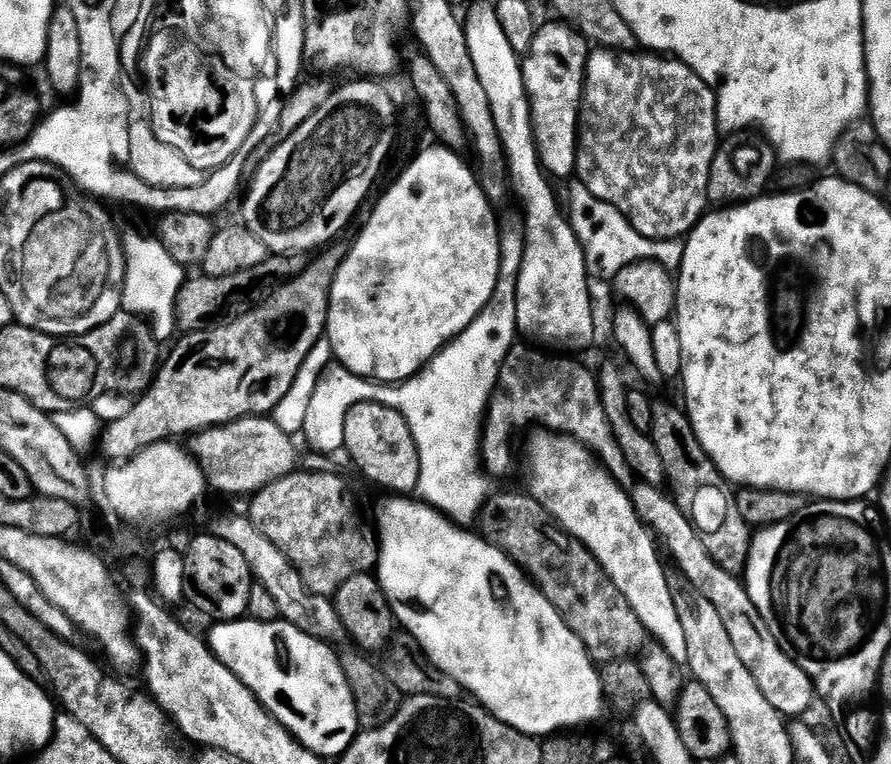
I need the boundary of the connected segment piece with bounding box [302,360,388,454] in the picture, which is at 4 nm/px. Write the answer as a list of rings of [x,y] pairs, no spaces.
[[[333,360],[317,375],[312,395],[307,399],[303,418],[303,437],[322,454],[341,451],[345,444],[345,418],[348,412],[362,401],[384,404],[384,392],[388,392],[388,382],[375,382],[352,372],[343,361]]]

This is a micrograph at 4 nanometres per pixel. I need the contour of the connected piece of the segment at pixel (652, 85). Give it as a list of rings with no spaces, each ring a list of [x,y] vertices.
[[[596,50],[589,55],[578,164],[581,169],[593,168],[618,195],[624,196],[623,207],[634,217],[638,231],[657,240],[680,240],[695,228],[710,204],[710,170],[718,147],[716,93],[713,85],[687,62],[664,54],[639,56],[638,53]]]

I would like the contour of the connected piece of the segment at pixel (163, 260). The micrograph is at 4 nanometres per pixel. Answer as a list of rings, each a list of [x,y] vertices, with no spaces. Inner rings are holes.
[[[134,234],[123,239],[125,275],[121,309],[149,319],[157,343],[164,344],[164,341],[173,339],[176,303],[186,279],[186,270],[173,251],[159,237],[156,238]]]

